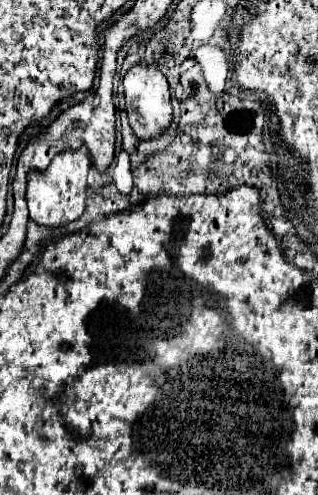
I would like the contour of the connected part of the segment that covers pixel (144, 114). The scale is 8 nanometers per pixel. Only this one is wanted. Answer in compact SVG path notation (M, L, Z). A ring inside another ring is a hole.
M138 63L124 75L122 85L124 85L124 97L126 97L126 113L128 113L128 121L130 121L134 135L144 141L162 135L172 123L170 89L168 89L166 77L158 69Z

